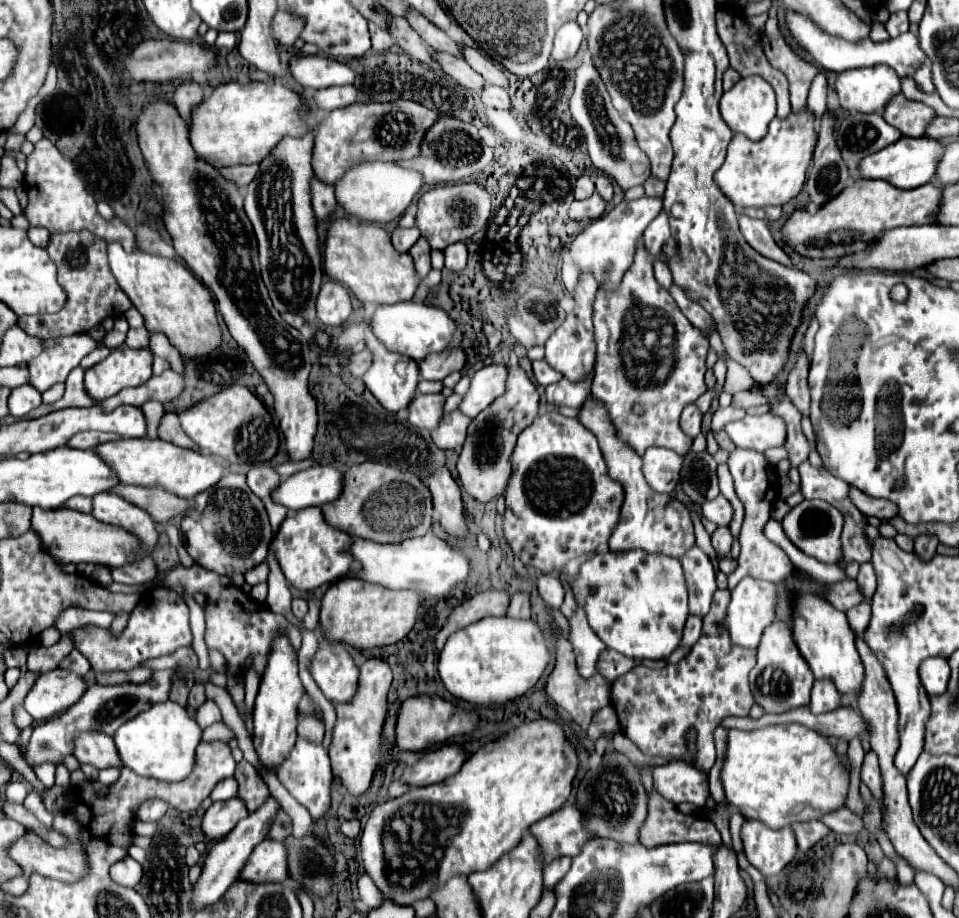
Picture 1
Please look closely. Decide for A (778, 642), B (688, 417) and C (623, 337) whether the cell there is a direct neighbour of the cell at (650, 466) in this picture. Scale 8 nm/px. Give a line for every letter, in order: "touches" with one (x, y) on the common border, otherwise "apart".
A: apart
B: apart
C: touches (663, 447)

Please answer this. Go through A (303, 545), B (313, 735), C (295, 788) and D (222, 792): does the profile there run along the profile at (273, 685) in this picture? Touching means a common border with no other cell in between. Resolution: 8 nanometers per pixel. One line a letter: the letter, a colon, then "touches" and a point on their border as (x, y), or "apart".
A: apart
B: touches (297, 726)
C: touches (288, 753)
D: apart

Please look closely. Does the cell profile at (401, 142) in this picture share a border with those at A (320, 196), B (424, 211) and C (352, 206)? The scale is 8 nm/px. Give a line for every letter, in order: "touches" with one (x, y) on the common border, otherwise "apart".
A: touches (322, 180)
B: apart
C: touches (362, 163)

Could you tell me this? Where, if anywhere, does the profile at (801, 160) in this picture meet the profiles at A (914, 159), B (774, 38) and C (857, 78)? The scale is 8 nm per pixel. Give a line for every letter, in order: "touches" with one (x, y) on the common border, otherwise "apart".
A: apart
B: touches (799, 112)
C: apart

